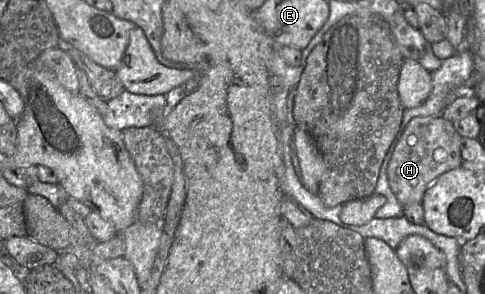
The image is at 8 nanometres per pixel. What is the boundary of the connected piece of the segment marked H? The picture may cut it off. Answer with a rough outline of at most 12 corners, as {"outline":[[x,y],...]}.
{"outline":[[442,116],[413,117],[387,166],[399,203],[421,203],[462,166],[462,136]]}

